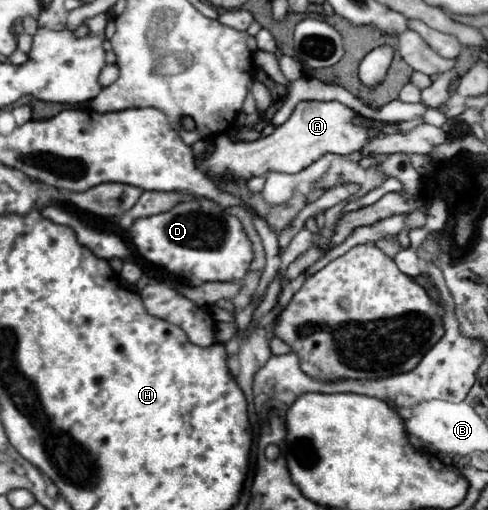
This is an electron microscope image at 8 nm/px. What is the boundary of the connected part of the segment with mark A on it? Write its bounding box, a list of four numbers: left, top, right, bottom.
[197,101,423,179]

